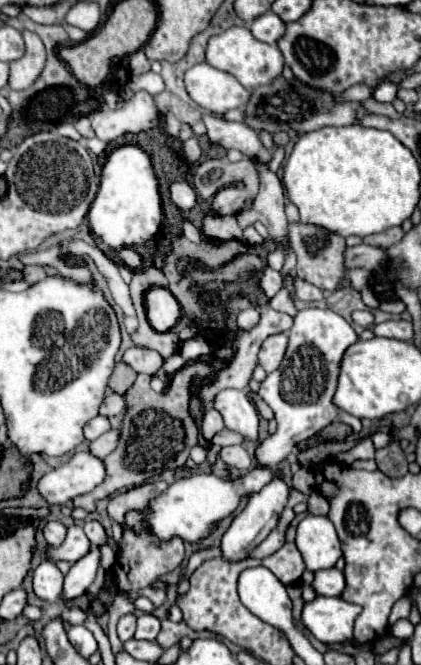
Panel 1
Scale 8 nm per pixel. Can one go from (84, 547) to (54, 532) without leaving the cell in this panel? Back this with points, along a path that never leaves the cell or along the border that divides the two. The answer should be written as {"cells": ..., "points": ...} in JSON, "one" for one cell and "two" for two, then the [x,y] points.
{"cells":"two","points":[[48,544],[53,546],[60,546],[64,542],[67,533],[67,525]]}

